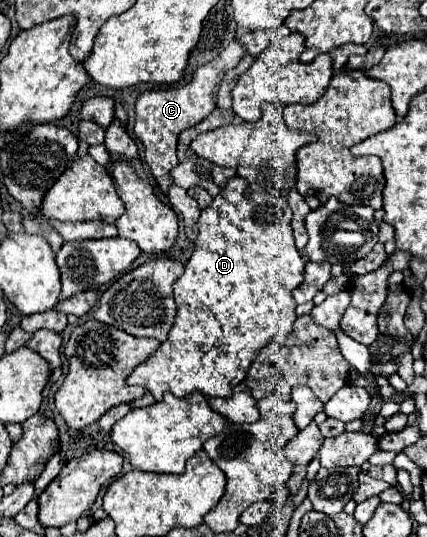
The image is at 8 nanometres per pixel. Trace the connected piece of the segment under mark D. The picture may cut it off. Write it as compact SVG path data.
M240 176L226 182L212 204L202 210L198 220L200 234L194 244L194 252L186 262L184 274L174 282L174 300L178 308L174 326L154 356L138 364L126 378L128 384L144 386L156 400L162 400L164 392L172 392L174 396L188 396L192 392L218 398L232 396L232 388L246 378L258 350L274 338L282 342L296 320L292 290L304 280L302 270L306 260L294 246L290 218L292 210L284 198L262 192L252 192L248 196L242 188Z

